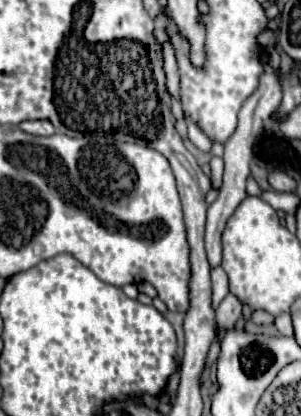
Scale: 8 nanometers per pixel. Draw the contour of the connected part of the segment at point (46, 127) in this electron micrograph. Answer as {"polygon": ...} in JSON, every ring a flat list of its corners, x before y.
{"polygon":[[27,120,27,122,21,122,19,128,27,134,33,134,33,136,51,136,51,134,55,134,53,124,45,122,45,120]]}

